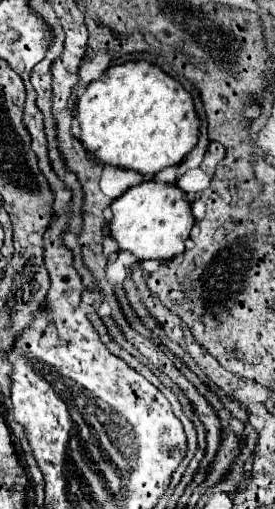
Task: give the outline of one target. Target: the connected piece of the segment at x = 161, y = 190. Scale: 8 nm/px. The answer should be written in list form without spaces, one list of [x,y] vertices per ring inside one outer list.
[[[154,179],[144,181],[140,185],[134,185],[122,197],[118,197],[112,203],[114,217],[110,221],[110,227],[112,227],[112,237],[118,241],[120,249],[122,251],[132,251],[140,261],[146,261],[146,259],[172,259],[172,257],[180,255],[184,251],[184,241],[188,239],[190,229],[196,223],[190,203],[182,197],[184,197],[184,191],[180,187],[168,185],[168,183],[158,183]]]

